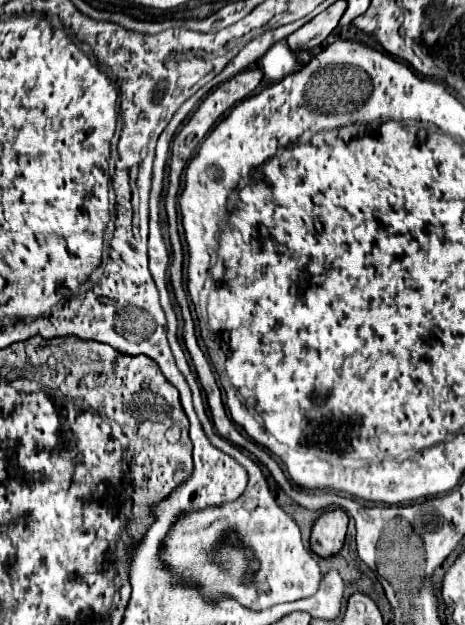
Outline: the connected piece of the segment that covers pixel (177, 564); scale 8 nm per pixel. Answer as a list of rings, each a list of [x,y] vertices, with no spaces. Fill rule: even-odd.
[[[302,17],[294,23],[282,25],[278,29],[266,31],[264,35],[256,37],[254,41],[250,41],[228,65],[226,69],[216,75],[210,83],[206,83],[192,99],[188,99],[172,117],[172,121],[168,123],[168,127],[164,129],[164,133],[158,139],[156,145],[156,159],[154,159],[154,173],[152,173],[152,191],[150,191],[150,241],[148,241],[148,255],[150,255],[150,273],[156,281],[156,287],[160,291],[160,303],[164,307],[166,319],[168,319],[168,341],[170,341],[170,349],[174,353],[176,365],[178,369],[184,373],[190,389],[192,389],[192,397],[194,397],[194,409],[198,413],[198,419],[208,435],[208,439],[212,441],[212,445],[216,445],[218,449],[222,449],[224,453],[232,455],[240,465],[246,467],[248,471],[248,487],[244,491],[244,495],[230,503],[230,505],[222,505],[222,507],[214,507],[214,509],[204,509],[204,511],[192,511],[188,515],[184,515],[168,533],[164,547],[162,547],[162,559],[164,565],[168,565],[168,569],[174,569],[176,573],[180,573],[182,577],[188,577],[192,581],[198,581],[208,593],[212,593],[214,597],[220,593],[228,593],[232,595],[236,601],[240,601],[246,607],[252,609],[266,609],[272,607],[276,603],[286,603],[286,601],[296,601],[296,599],[304,599],[310,597],[312,593],[316,593],[318,583],[320,583],[320,567],[318,563],[312,559],[310,551],[304,547],[302,539],[300,539],[300,529],[296,525],[296,521],[284,513],[284,509],[276,503],[268,481],[260,469],[260,465],[256,461],[252,461],[246,453],[242,453],[238,447],[234,447],[230,441],[224,441],[224,437],[220,437],[214,431],[214,425],[210,421],[210,417],[206,415],[206,407],[202,401],[202,393],[200,393],[200,385],[196,381],[196,375],[190,369],[190,363],[186,359],[186,353],[182,349],[182,344],[178,339],[178,319],[176,319],[176,311],[174,305],[170,301],[170,291],[168,291],[168,281],[166,281],[166,271],[168,271],[168,247],[164,243],[164,235],[162,235],[162,227],[160,227],[160,201],[162,201],[162,192],[164,187],[166,163],[170,156],[170,143],[172,143],[172,133],[176,133],[176,129],[180,127],[180,123],[186,119],[186,115],[192,111],[192,107],[216,85],[228,81],[230,77],[234,77],[236,73],[244,71],[250,63],[260,61],[266,51],[286,39],[290,33],[294,33],[296,29],[300,29],[304,23],[308,21],[308,17]],[[228,535],[236,535],[236,543],[228,541]],[[246,553],[252,553],[252,557],[248,557]],[[256,561],[258,569],[250,571],[250,563]]]

